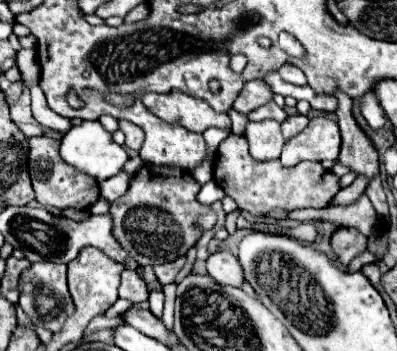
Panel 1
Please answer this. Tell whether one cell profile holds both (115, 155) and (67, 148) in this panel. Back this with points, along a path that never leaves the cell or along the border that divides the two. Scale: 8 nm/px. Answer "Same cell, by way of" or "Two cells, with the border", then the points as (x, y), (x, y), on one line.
Same cell, by way of (81, 143)

